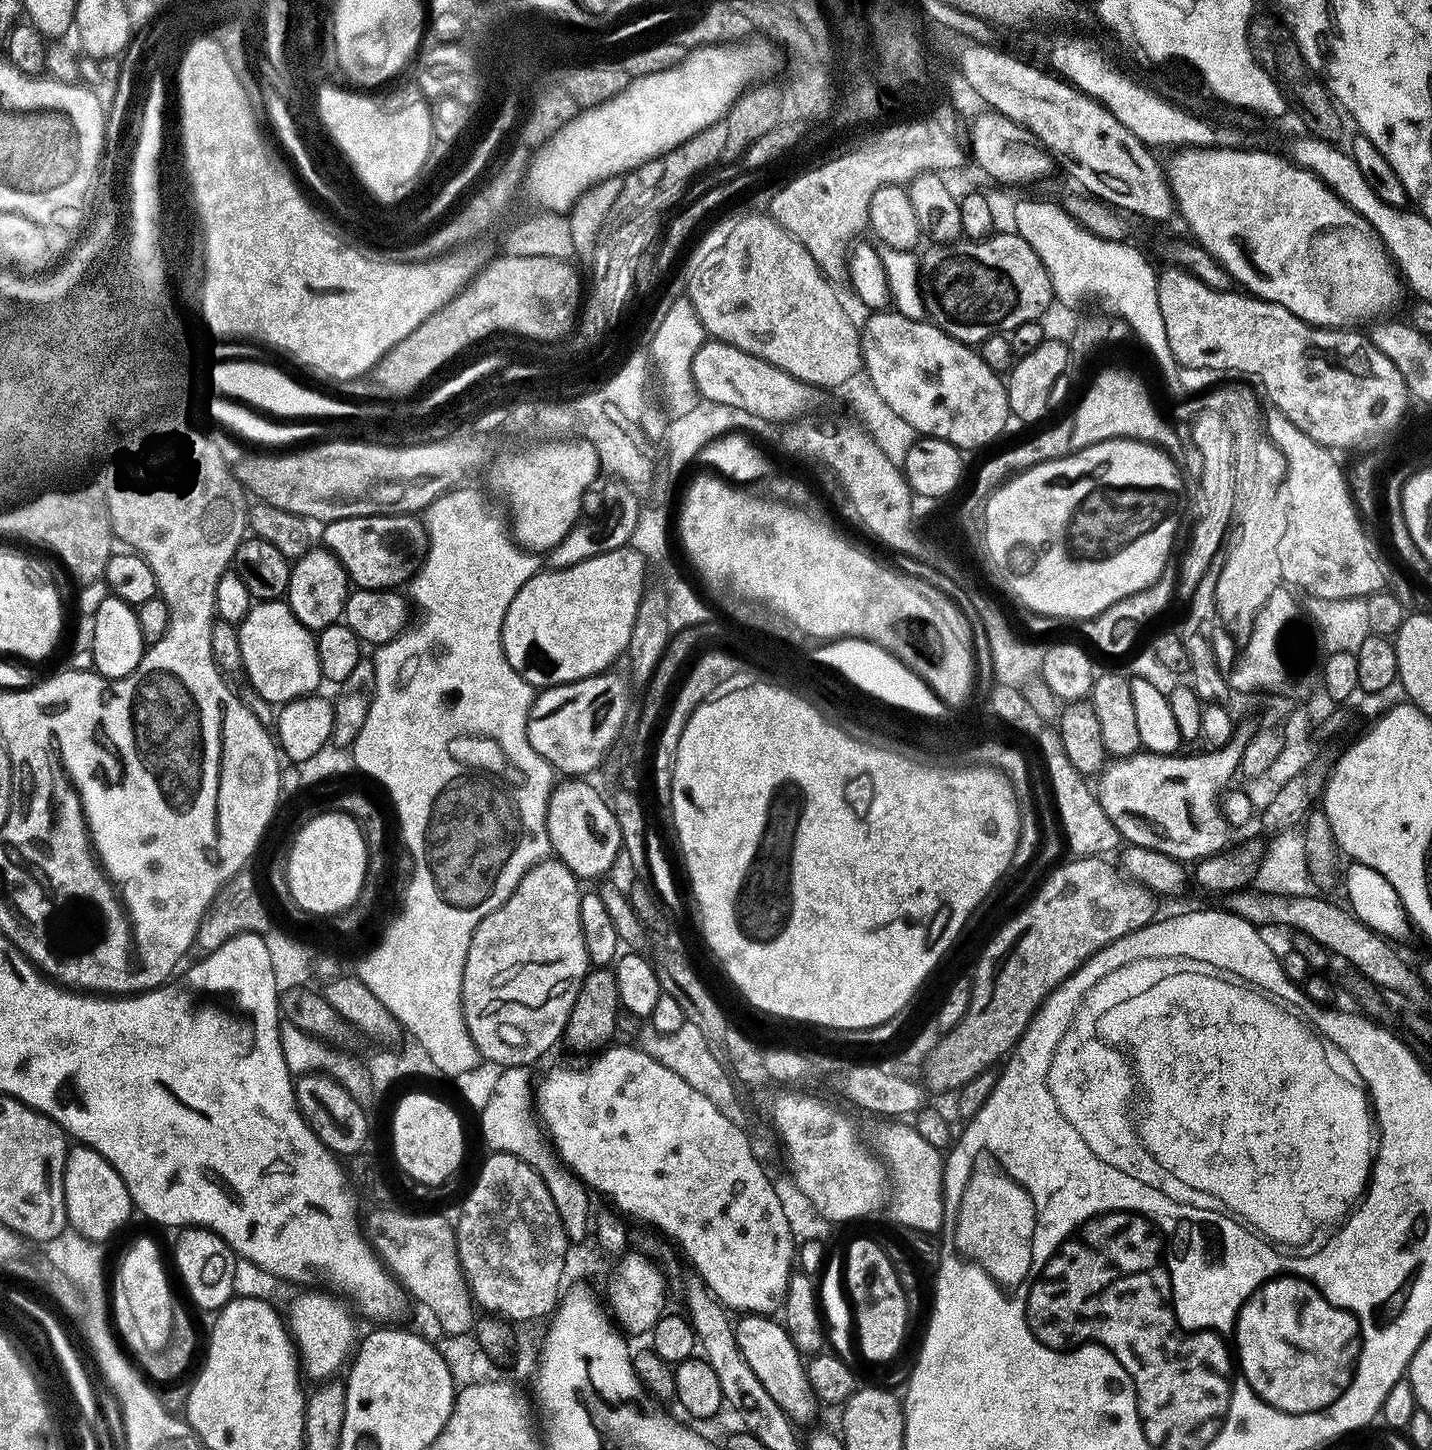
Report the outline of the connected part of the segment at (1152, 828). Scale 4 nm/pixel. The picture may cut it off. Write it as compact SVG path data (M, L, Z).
M1237 723L1227 744L1197 756L1163 756L1139 750L1132 756L1113 759L1100 772L1100 785L1095 785L1094 791L1102 810L1106 810L1106 818L1114 822L1121 841L1137 848L1158 850L1181 862L1199 862L1205 856L1217 856L1225 851L1229 847L1230 827L1223 816L1221 797L1226 786L1232 784L1232 775L1237 775L1243 751L1250 745L1254 735L1250 725Z

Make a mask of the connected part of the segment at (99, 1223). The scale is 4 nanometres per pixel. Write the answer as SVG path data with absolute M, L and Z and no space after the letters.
M82 1143L69 1147L64 1167L64 1197L71 1231L87 1240L107 1242L134 1216L132 1199L118 1170L114 1170L114 1166L106 1162L106 1158L98 1154L98 1150L88 1148Z

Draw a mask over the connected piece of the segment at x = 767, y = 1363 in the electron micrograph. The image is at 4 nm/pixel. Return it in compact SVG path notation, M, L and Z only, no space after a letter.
M768 1314L741 1315L734 1324L738 1350L745 1356L750 1369L758 1376L770 1397L778 1402L785 1415L796 1420L808 1420L815 1414L818 1401L807 1380L805 1361L801 1353L796 1351L783 1323L779 1319L772 1319L776 1318Z

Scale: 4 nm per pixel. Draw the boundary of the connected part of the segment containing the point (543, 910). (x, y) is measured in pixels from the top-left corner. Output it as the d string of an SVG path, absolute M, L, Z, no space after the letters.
M545 858L518 882L514 894L498 906L498 910L491 912L487 918L474 930L470 938L470 950L466 954L466 966L462 974L462 994L460 995L460 1009L464 1011L464 1021L469 1028L470 1038L474 1042L477 1052L487 1063L495 1064L501 1069L510 1067L524 1067L534 1065L535 1060L540 1060L552 1047L561 1043L564 1027L568 1024L568 1019L572 1013L574 1002L578 998L580 988L584 985L584 980L588 977L590 965L586 954L586 942L582 938L582 922L580 921L580 897L582 895L581 881L573 872L564 865L561 860L555 858Z

